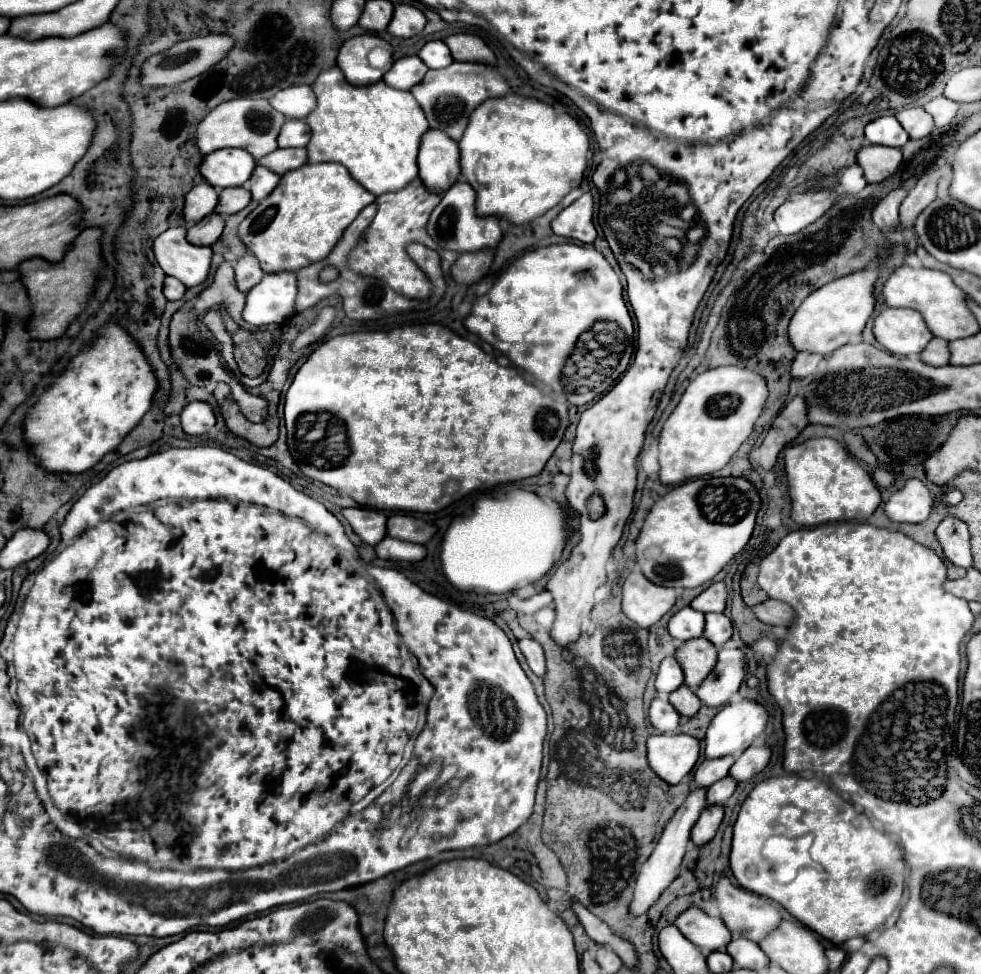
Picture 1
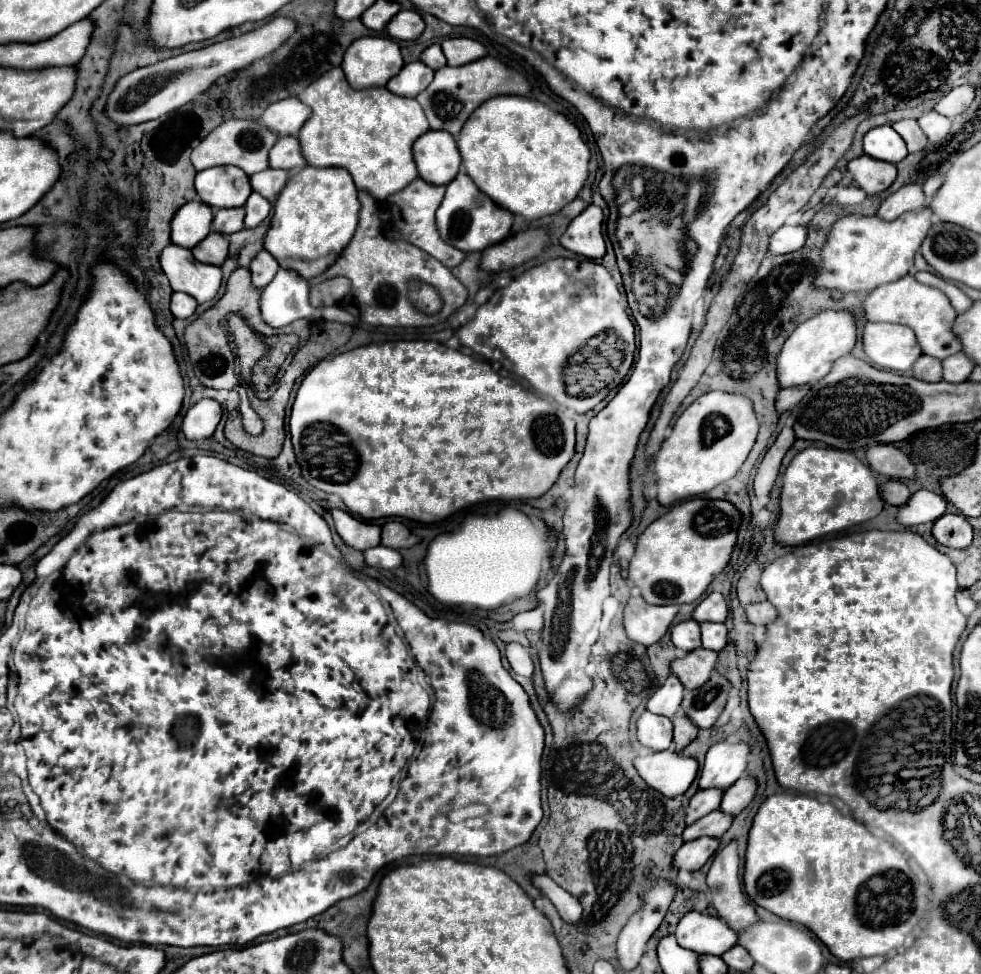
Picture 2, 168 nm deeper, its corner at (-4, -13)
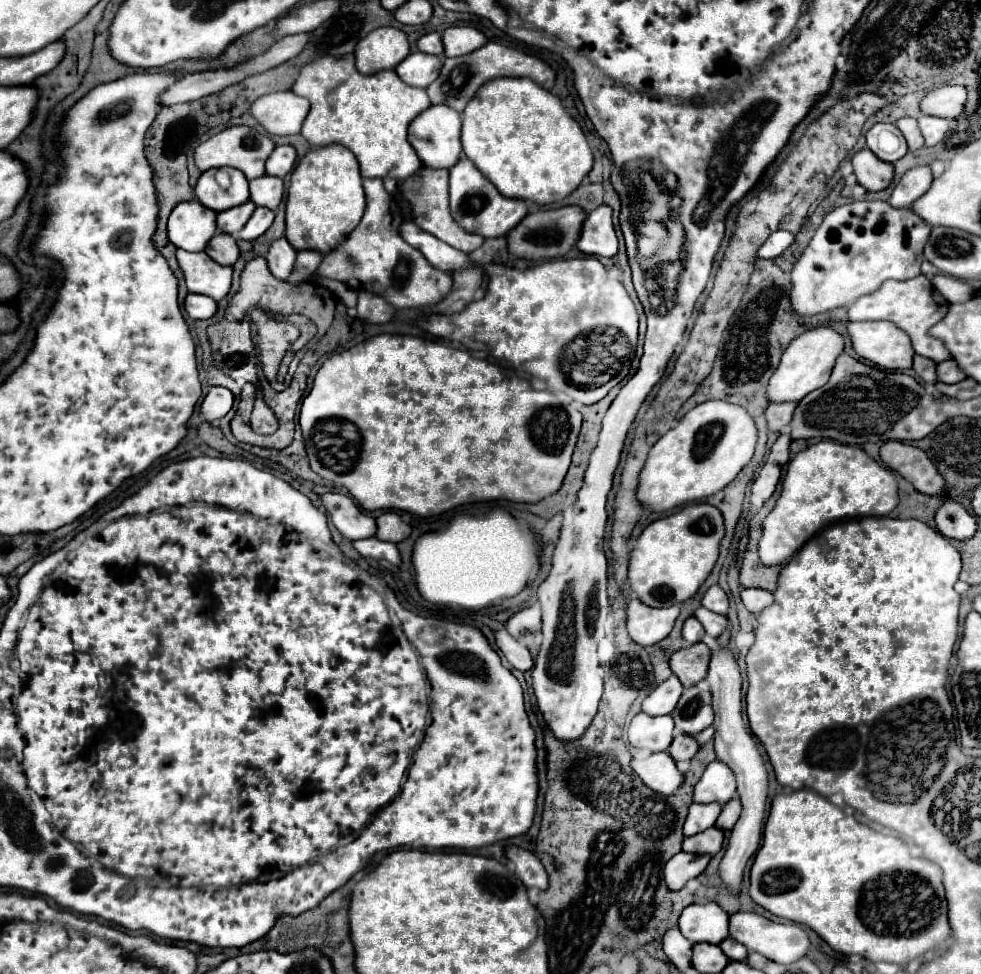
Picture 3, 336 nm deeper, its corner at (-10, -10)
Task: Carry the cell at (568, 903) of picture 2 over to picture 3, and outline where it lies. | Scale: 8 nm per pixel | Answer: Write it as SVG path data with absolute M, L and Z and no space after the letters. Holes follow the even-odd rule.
M507 845L505 857L511 861L517 877L525 883L525 887L537 887L537 889L549 887L547 871L533 851L527 851L517 845Z

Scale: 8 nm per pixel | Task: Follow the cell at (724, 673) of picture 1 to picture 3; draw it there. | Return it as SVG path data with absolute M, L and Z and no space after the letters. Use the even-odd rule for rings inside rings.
M689 687L677 707L671 711L675 721L675 731L683 735L697 735L699 731L707 729L713 723L711 711L711 693L701 687Z

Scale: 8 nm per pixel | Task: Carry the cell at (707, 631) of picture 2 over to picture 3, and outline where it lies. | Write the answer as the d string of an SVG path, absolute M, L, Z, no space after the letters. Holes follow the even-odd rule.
M699 607L695 611L695 617L701 621L707 635L711 635L711 637L719 637L721 631L727 627L727 617L725 615L717 615L717 613L713 613L713 611L705 609L705 607Z

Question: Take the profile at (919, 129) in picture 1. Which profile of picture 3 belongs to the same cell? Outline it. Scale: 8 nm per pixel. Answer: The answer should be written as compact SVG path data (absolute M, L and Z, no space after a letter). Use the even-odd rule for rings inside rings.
M903 117L903 119L899 119L895 125L897 125L899 131L903 133L909 151L917 151L919 147L923 147L923 135L921 135L921 131L919 131L919 127L917 127L917 119Z

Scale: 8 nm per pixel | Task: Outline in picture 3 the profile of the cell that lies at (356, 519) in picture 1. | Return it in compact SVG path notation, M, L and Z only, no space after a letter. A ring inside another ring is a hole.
M325 493L321 495L321 503L325 511L333 517L333 525L345 539L355 541L355 539L367 539L375 535L377 531L375 519L365 515L361 509L357 509L351 497L343 493Z

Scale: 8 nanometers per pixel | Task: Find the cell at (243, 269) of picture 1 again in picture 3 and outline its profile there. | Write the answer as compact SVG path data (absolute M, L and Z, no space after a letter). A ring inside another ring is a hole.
M285 237L273 241L271 247L269 247L269 253L267 253L267 263L269 263L271 273L277 279L287 281L289 275L293 273L295 255L297 255L297 251L291 247L291 243Z

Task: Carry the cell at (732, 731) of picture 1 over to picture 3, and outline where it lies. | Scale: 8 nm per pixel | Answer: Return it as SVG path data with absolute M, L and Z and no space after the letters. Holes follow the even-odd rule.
M713 761L705 769L701 781L695 785L693 803L725 805L733 799L733 795L737 795L733 771L729 771L729 767L725 767L725 763Z

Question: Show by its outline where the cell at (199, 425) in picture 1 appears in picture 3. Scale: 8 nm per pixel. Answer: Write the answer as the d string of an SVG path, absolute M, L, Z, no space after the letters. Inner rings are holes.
M211 387L201 405L201 413L205 415L207 421L213 421L225 417L231 405L233 405L233 393L227 387Z

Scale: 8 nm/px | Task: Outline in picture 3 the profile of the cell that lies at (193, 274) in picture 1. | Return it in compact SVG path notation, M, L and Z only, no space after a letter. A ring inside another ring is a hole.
M177 249L177 261L185 275L187 289L191 293L209 295L215 301L221 301L231 289L233 269L215 263L207 253L189 253Z

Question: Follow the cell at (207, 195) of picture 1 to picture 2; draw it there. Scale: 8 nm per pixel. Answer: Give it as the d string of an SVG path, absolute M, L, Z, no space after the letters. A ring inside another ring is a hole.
M191 200L177 210L171 220L171 240L177 246L193 248L209 232L213 222L213 208L201 200Z

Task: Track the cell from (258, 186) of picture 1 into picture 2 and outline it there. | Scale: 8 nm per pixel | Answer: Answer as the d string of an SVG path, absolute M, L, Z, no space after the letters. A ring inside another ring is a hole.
M251 194L249 200L245 202L245 226L247 228L255 228L259 222L263 222L267 216L269 216L269 210L271 210L271 204L267 198L263 198L261 194Z

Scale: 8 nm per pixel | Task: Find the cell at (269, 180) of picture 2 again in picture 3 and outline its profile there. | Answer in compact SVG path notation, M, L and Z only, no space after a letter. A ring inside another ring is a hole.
M263 175L259 179L253 179L249 181L249 189L251 189L251 201L257 207L269 207L275 211L283 199L283 181L277 177Z

